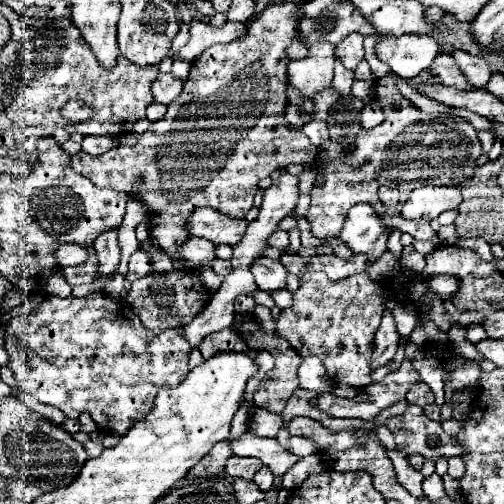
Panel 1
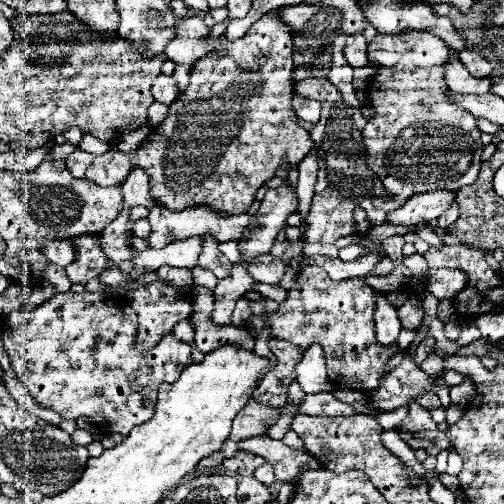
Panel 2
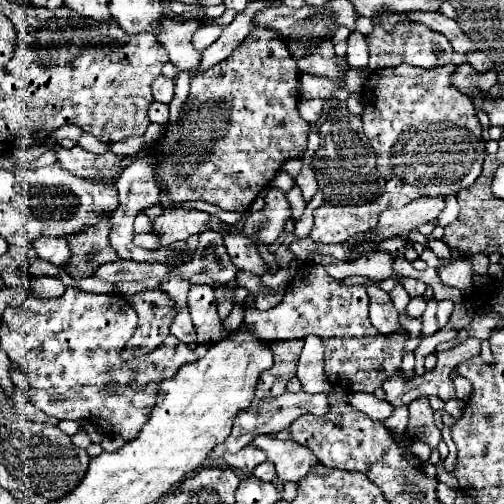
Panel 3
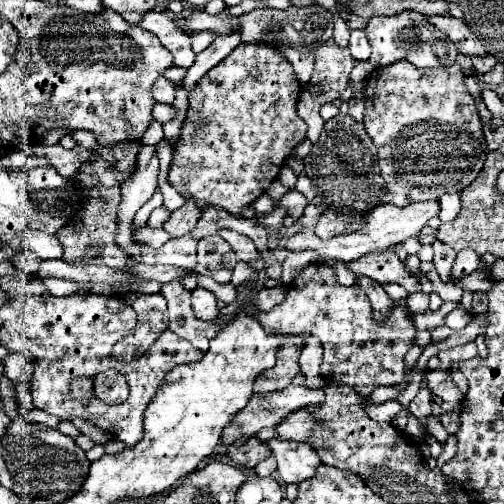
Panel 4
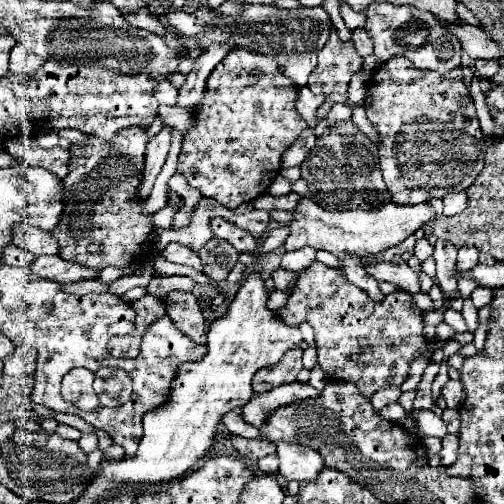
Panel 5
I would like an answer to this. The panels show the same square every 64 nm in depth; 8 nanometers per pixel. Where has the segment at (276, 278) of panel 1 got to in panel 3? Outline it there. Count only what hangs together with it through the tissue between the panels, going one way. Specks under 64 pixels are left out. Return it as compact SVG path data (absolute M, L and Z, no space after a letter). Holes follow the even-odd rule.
M226 234L224 236L224 246L226 246L226 252L228 252L230 260L234 262L234 266L238 270L246 270L246 272L252 272L256 276L262 276L262 274L268 272L266 262L262 260L256 246L246 236Z

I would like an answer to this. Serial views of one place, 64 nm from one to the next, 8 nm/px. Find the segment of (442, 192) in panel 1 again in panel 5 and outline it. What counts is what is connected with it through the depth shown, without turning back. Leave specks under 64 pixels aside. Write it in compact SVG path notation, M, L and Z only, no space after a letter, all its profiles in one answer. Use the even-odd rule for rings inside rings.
M302 198L298 208L294 210L294 220L290 222L290 236L284 242L286 250L300 250L304 246L312 246L316 250L326 250L334 256L370 256L384 252L408 236L412 236L424 222L434 218L436 212L430 204L418 204L418 206L396 206L396 204L384 204L376 210L346 210L346 212L328 212L318 208L318 204L312 198Z

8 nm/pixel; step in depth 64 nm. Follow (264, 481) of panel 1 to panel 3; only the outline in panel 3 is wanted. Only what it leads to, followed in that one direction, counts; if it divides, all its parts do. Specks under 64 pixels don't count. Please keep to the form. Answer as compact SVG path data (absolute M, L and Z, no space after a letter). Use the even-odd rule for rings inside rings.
M264 462L264 464L256 466L254 476L256 476L256 478L260 478L260 480L274 482L274 478L276 478L276 474L274 474L274 464L272 464L272 462Z

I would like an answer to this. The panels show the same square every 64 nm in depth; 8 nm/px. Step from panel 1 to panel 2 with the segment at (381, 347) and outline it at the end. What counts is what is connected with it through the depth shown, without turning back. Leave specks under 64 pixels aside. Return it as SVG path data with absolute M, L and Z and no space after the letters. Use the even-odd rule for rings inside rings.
M376 294L376 340L384 346L396 344L400 334L400 320L396 308L386 300L384 294Z

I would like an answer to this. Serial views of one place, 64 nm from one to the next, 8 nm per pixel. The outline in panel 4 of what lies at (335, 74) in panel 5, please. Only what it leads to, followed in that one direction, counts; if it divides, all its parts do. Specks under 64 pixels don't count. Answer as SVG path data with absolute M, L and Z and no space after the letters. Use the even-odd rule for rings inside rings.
M328 40L314 52L314 72L310 82L324 90L342 92L348 86L354 64L356 60L350 56L348 48L338 48L334 40Z

